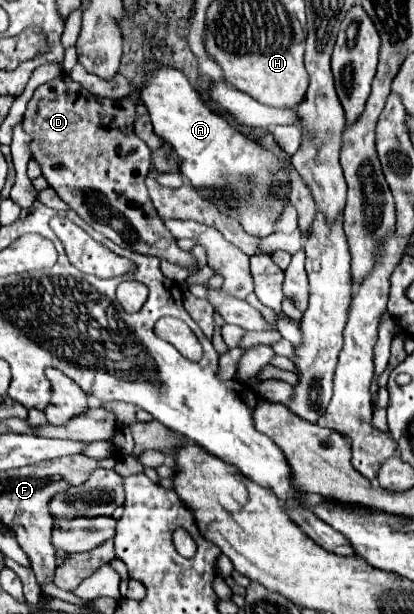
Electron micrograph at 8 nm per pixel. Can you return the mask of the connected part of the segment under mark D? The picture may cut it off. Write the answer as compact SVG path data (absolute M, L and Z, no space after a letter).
M62 74L34 90L34 96L30 98L22 128L28 136L32 136L32 142L28 144L28 150L32 154L32 160L38 162L42 168L42 176L48 180L48 184L58 192L58 196L80 214L84 222L88 222L94 230L108 236L118 246L136 250L140 254L166 258L180 266L192 266L196 268L196 262L190 252L184 252L176 246L174 236L164 226L162 218L156 214L148 192L146 192L146 174L150 170L150 148L144 140L140 140L134 134L134 108L136 98L98 98L92 96L86 88L82 88L78 82L74 82L70 76Z

